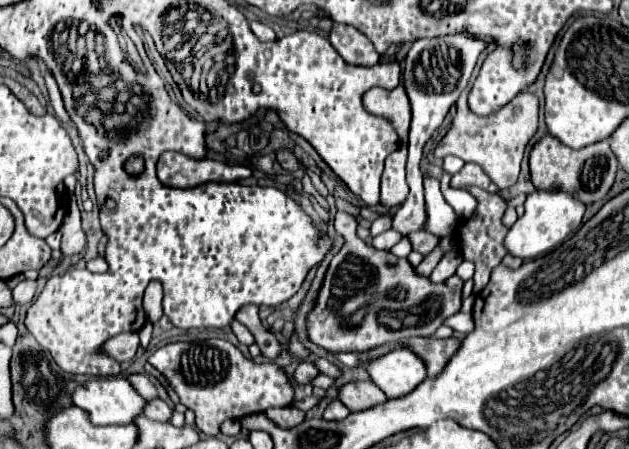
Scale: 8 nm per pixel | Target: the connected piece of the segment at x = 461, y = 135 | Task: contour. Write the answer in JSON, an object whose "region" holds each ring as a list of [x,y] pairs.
{"region":[[[486,49],[484,53],[485,56],[478,57],[470,78],[471,84],[468,84],[466,90],[462,92],[460,100],[456,102],[456,116],[452,120],[448,134],[436,146],[436,156],[444,158],[446,154],[454,154],[454,156],[460,156],[462,160],[472,160],[474,164],[482,166],[482,170],[490,176],[490,180],[498,188],[512,188],[520,174],[520,162],[522,162],[524,148],[538,128],[538,98],[530,92],[520,92],[508,106],[504,106],[500,112],[496,112],[496,116],[482,118],[482,116],[476,116],[474,112],[470,112],[468,95],[486,58]]]}

